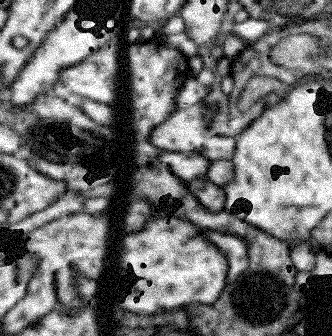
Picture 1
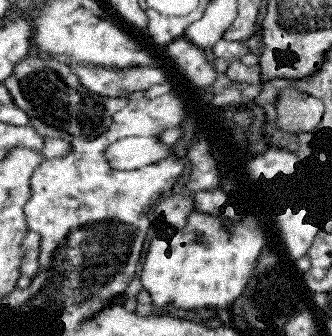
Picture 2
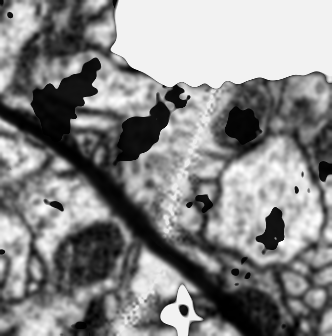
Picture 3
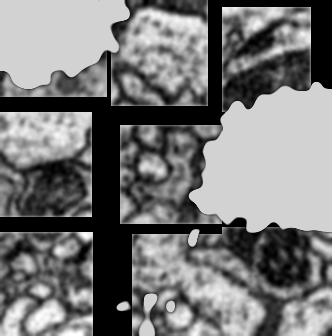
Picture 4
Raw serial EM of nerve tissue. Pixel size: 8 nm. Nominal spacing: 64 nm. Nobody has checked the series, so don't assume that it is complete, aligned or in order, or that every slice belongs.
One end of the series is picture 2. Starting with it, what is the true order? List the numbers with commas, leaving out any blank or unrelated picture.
2, 4, 3, 1

